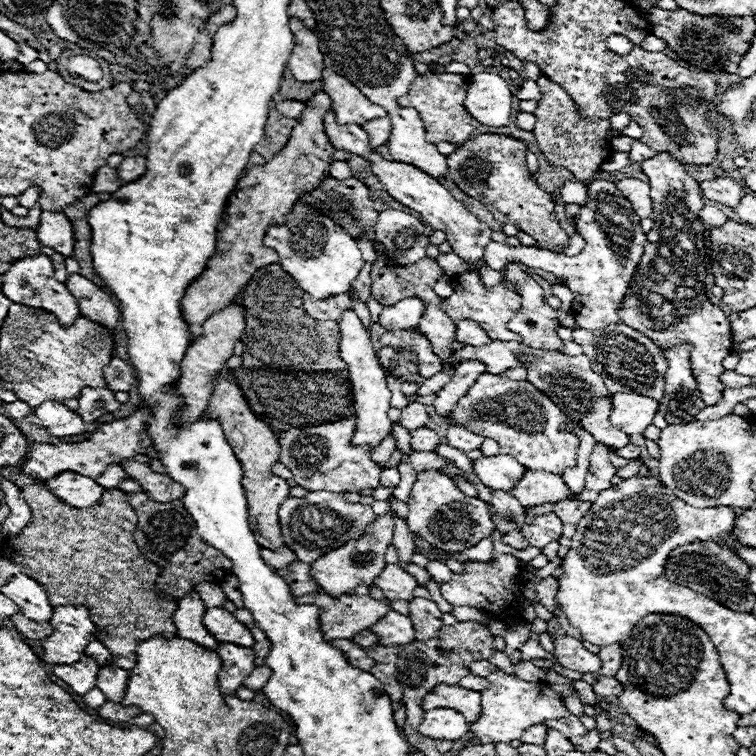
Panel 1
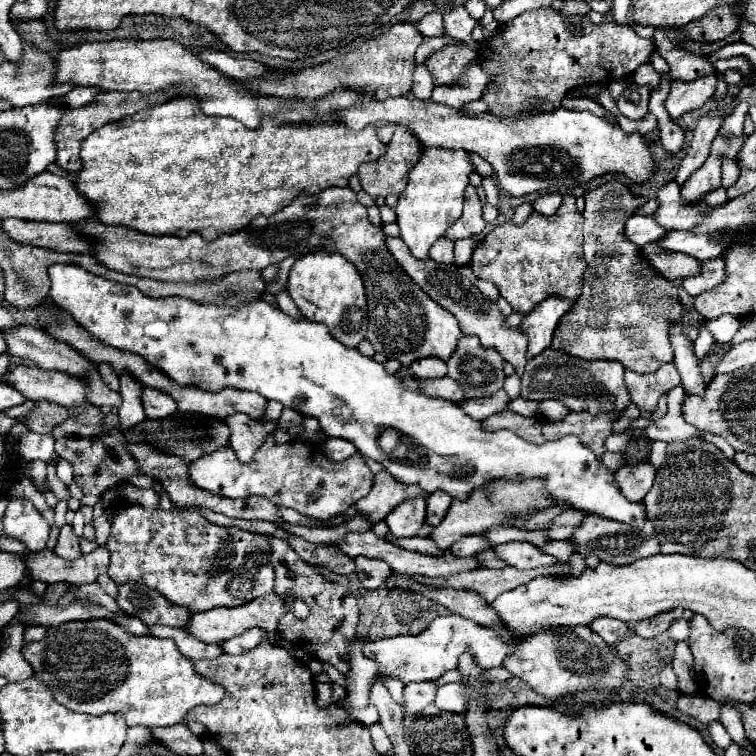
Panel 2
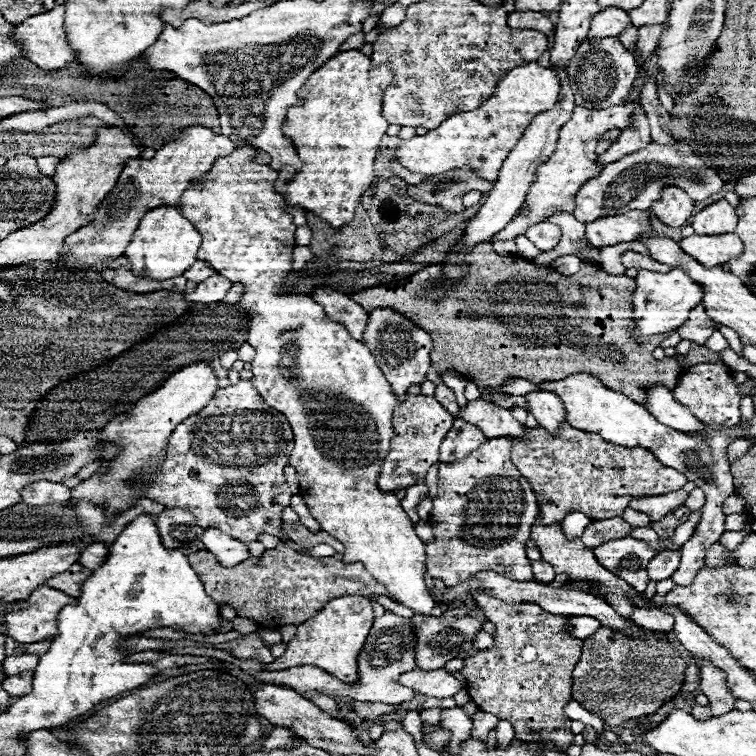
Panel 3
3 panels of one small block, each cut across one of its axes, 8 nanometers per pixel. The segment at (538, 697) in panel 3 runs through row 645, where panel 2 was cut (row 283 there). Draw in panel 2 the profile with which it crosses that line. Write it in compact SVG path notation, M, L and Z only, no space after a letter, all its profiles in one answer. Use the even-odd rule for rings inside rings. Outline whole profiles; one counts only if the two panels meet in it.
M564 194L562 206L552 216L532 212L520 226L512 220L494 226L476 244L470 262L472 270L478 278L494 282L500 296L504 296L512 308L522 314L528 314L538 302L552 294L578 298L586 272L583 224L584 218L576 210L576 196Z

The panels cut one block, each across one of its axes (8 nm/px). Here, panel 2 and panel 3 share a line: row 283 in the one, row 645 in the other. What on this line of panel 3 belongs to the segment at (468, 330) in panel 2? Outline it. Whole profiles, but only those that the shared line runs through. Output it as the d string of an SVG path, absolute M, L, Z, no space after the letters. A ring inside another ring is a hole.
M466 606L456 608L456 610L446 610L442 616L430 616L430 618L420 618L412 616L412 628L416 636L416 668L420 670L438 670L444 668L444 664L458 654L464 654L464 650L472 650L472 642L476 636L476 630L482 628L484 624L484 614L480 608L476 608L476 614L468 614Z

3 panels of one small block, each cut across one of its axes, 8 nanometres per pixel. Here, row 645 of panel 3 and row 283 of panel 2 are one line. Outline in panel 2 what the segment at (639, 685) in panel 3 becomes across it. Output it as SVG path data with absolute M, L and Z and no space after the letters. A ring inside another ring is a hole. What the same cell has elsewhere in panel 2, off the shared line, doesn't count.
M606 182L588 190L584 198L584 254L588 270L574 310L564 314L556 326L552 348L584 360L616 360L638 374L654 372L662 362L674 358L668 332L674 320L682 316L682 304L678 304L676 286L642 262L640 248L622 234L624 222L646 198L634 196L622 182Z

